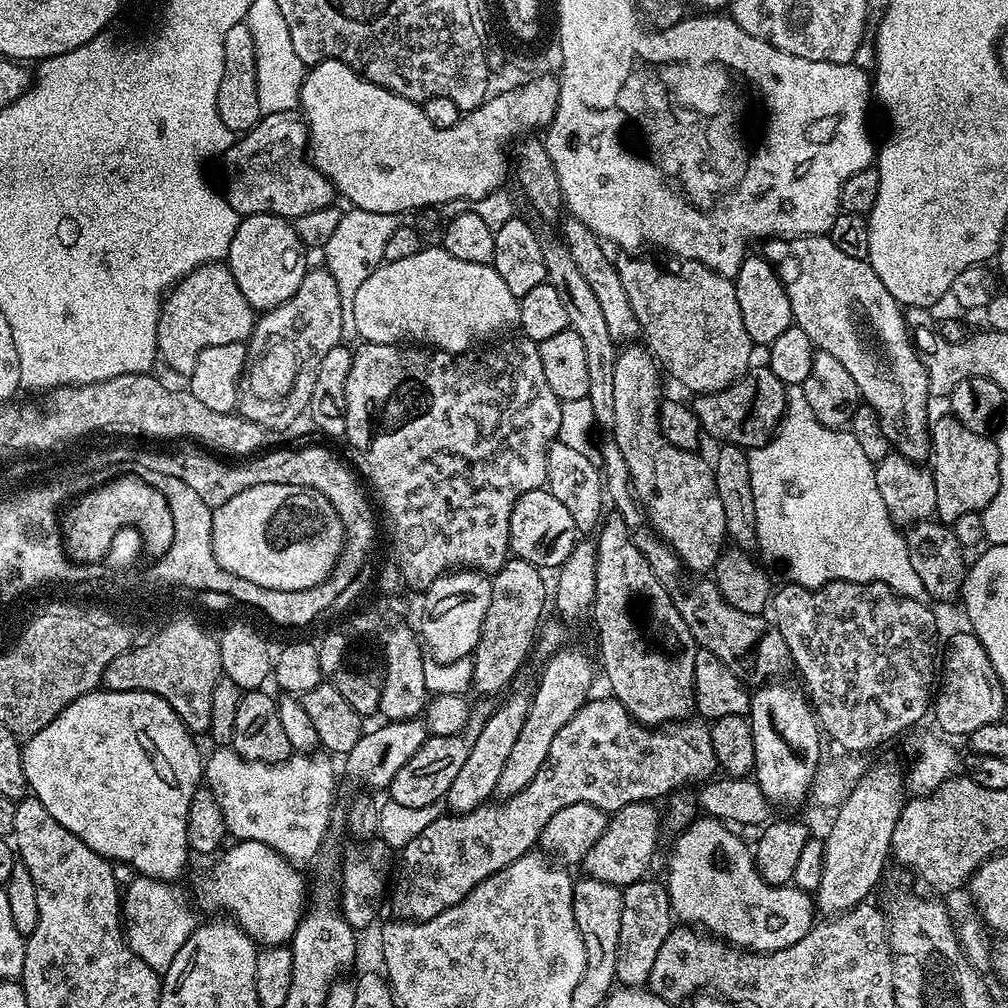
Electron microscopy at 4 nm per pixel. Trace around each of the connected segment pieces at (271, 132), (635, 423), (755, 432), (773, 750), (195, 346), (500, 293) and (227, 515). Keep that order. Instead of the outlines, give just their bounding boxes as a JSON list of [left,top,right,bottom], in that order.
[[222,112,334,218],[612,346,726,574],[694,368,786,450],[750,684,822,802],[156,268,254,374],[350,246,520,354],[212,484,346,591]]

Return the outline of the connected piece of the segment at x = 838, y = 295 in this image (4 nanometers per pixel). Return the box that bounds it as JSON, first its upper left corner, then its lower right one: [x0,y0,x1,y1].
[762,235,929,444]

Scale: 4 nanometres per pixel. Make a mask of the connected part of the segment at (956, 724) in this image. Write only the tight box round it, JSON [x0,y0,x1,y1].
[934,631,1004,737]

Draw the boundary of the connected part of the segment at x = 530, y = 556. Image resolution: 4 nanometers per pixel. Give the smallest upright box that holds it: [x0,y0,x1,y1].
[508,488,578,570]

